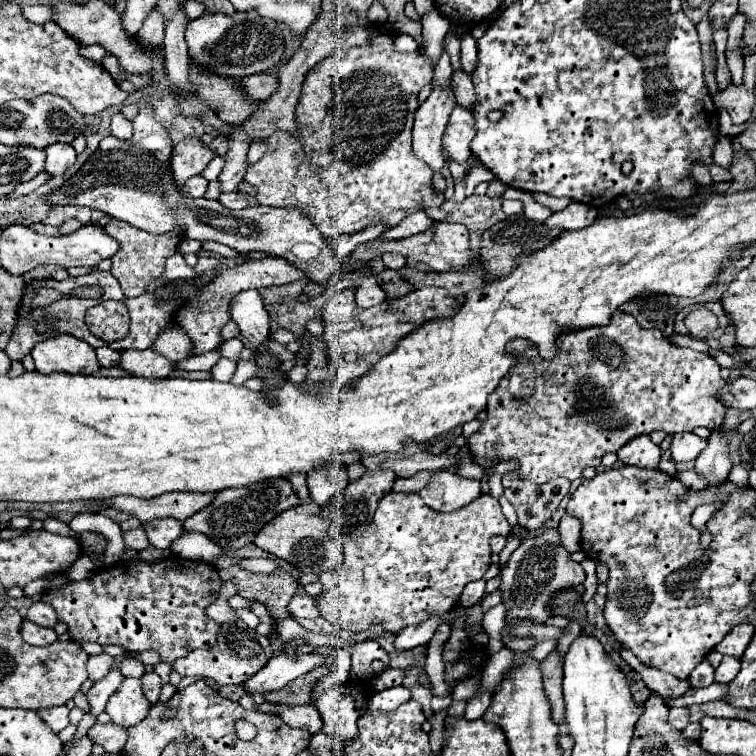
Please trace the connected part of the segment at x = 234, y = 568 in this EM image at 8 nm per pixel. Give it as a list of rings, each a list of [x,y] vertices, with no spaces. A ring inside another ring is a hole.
[[[223,554],[219,558],[215,558],[213,566],[217,568],[221,580],[231,580],[231,582],[237,582],[237,594],[251,600],[251,602],[259,602],[267,608],[269,616],[271,616],[271,622],[273,622],[273,630],[277,630],[279,626],[279,620],[285,620],[289,618],[289,602],[291,598],[295,596],[297,588],[299,588],[299,582],[289,574],[285,572],[283,568],[277,568],[273,574],[259,574],[257,572],[251,572],[251,570],[245,570],[239,566],[239,556],[231,556],[231,554]]]

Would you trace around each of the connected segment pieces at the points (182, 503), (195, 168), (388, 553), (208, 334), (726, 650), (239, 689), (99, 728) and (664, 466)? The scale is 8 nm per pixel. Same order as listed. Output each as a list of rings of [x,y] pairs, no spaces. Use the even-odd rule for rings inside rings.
[[[167,492],[153,500],[137,500],[133,496],[117,496],[107,500],[109,506],[137,516],[143,524],[155,518],[175,518],[179,522],[187,520],[201,508],[213,502],[215,494],[195,494],[195,492]]]
[[[187,138],[177,146],[173,146],[173,158],[169,164],[175,184],[181,188],[185,180],[201,174],[213,156],[215,154],[207,146],[203,146],[199,138]]]
[[[387,492],[379,500],[379,508],[363,536],[345,544],[345,560],[319,576],[323,582],[323,598],[319,602],[321,616],[341,630],[361,632],[373,624],[383,624],[387,632],[397,634],[409,624],[419,624],[429,616],[449,612],[449,608],[457,606],[463,588],[473,580],[481,580],[491,566],[489,538],[497,534],[509,536],[509,532],[511,526],[499,502],[489,494],[481,494],[473,504],[445,514],[429,508],[419,494]]]
[[[265,258],[265,260],[249,260],[235,268],[227,268],[221,274],[217,274],[211,282],[207,282],[193,300],[185,300],[175,314],[175,324],[183,328],[183,332],[193,342],[193,354],[205,354],[211,350],[217,350],[221,346],[221,328],[231,320],[229,316],[229,304],[233,296],[239,292],[261,288],[261,286],[275,286],[275,284],[289,284],[293,280],[303,278],[305,274],[295,268],[289,260],[283,258]]]
[[[741,624],[741,626],[733,628],[733,630],[721,640],[721,644],[719,644],[715,650],[721,652],[721,654],[729,654],[729,656],[741,658],[743,652],[745,652],[745,648],[749,646],[753,634],[755,634],[755,626],[753,626],[753,624]]]
[[[239,684],[239,686],[221,686],[219,692],[221,692],[221,696],[225,696],[225,698],[237,702],[237,700],[245,694],[245,688],[243,688],[241,684]]]
[[[109,722],[109,724],[95,724],[89,734],[87,734],[93,742],[101,744],[105,748],[105,752],[121,752],[125,748],[127,742],[127,730]]]
[[[665,450],[665,452],[661,454],[659,468],[661,468],[663,472],[667,472],[669,476],[675,476],[675,474],[677,474],[677,468],[675,468],[675,462],[673,462],[673,458],[671,458],[671,452],[669,452],[669,450]]]

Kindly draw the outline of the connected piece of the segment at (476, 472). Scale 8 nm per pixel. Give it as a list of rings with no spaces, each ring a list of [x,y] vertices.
[[[461,458],[463,460],[463,466],[457,470],[461,476],[467,476],[467,478],[475,478],[475,480],[481,480],[483,478],[483,468],[479,464],[475,464],[471,458]]]

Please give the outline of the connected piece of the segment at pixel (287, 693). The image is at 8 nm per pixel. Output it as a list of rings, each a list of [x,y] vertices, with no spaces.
[[[317,668],[307,672],[305,676],[289,682],[285,688],[277,692],[267,692],[265,700],[267,702],[279,702],[279,704],[309,704],[311,702],[311,692],[319,680],[323,680],[329,674],[329,668]]]

